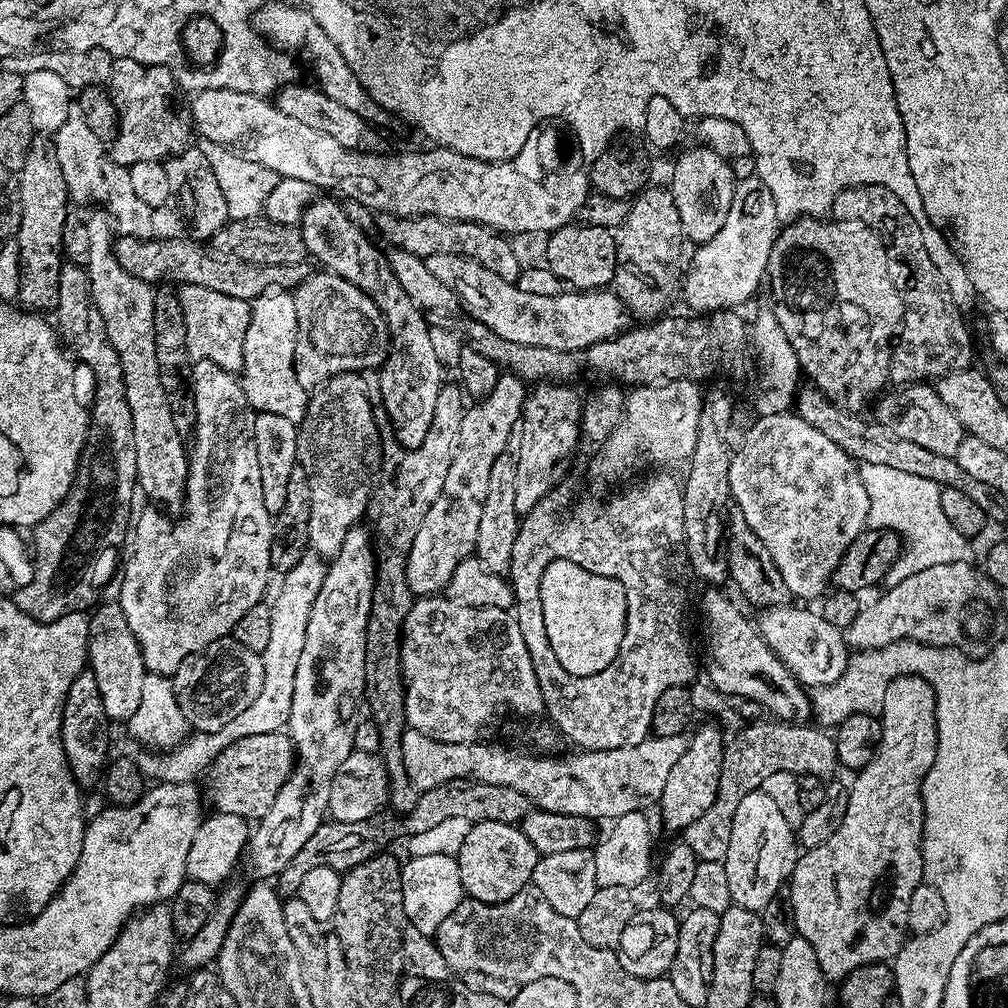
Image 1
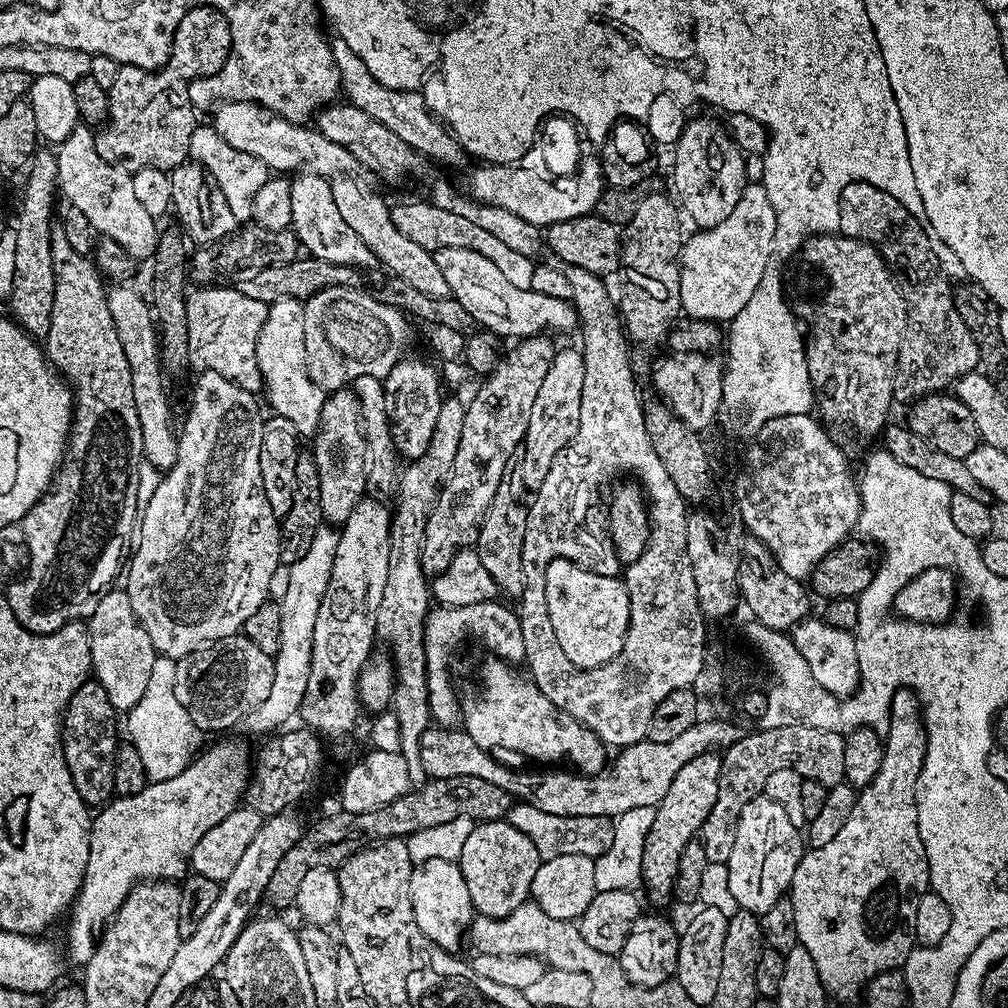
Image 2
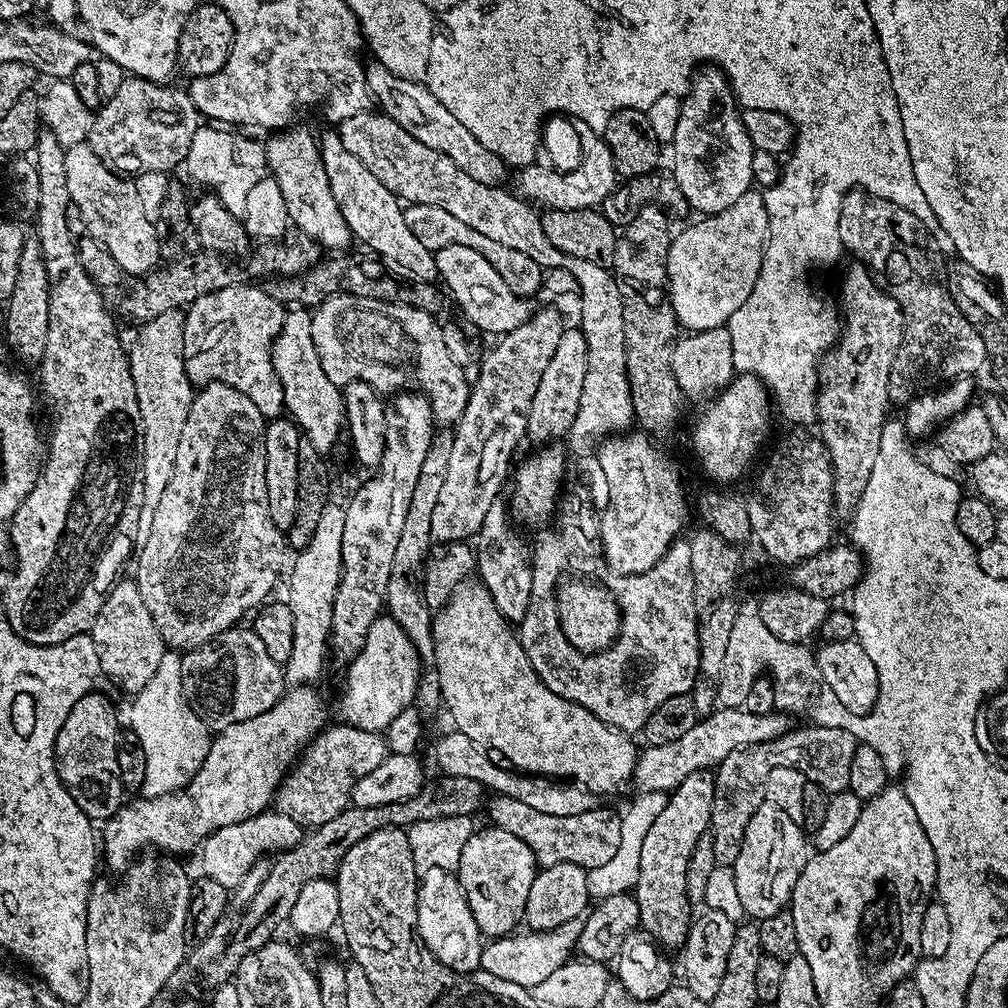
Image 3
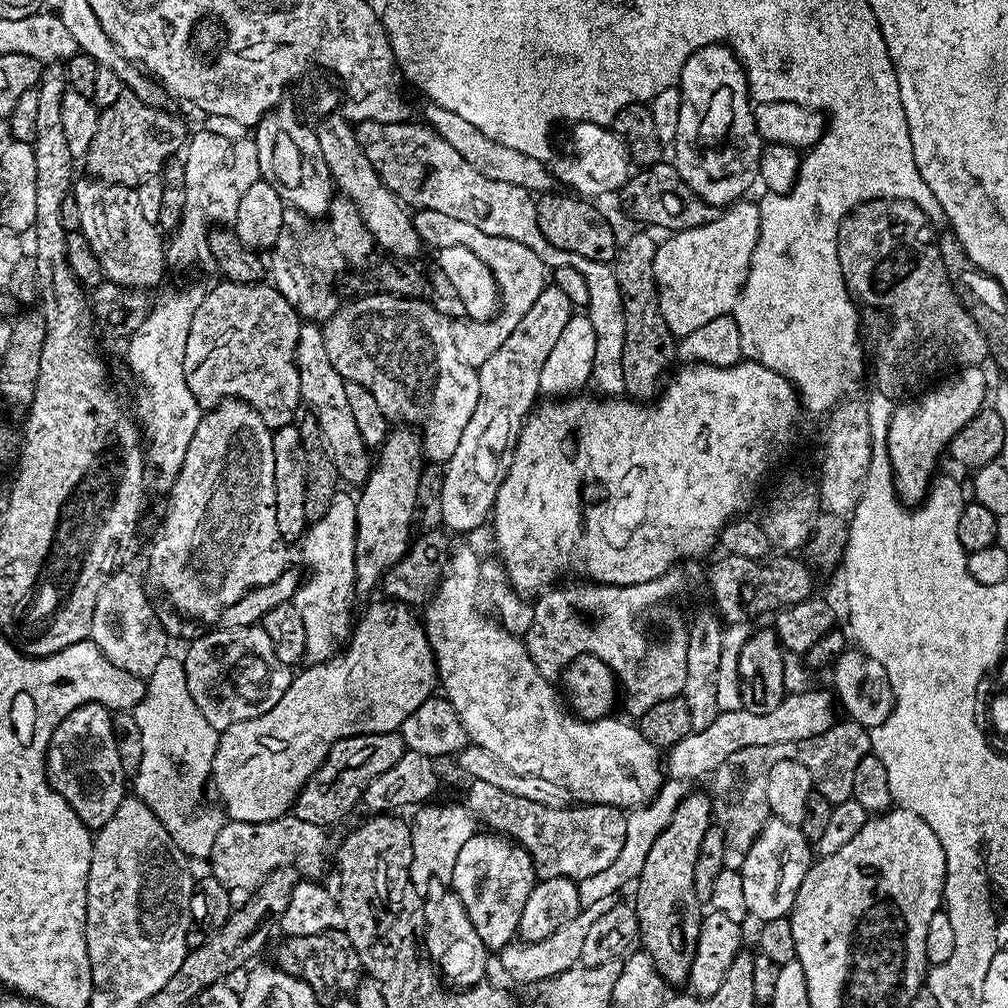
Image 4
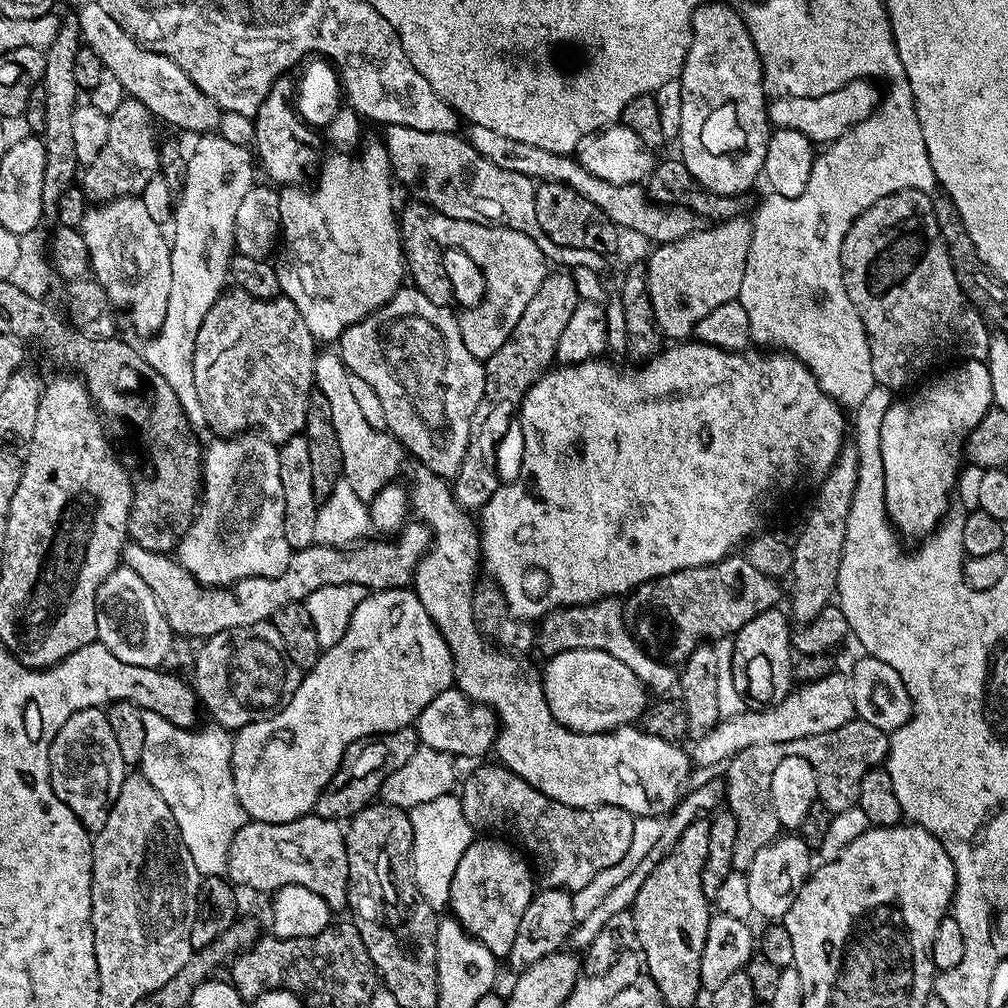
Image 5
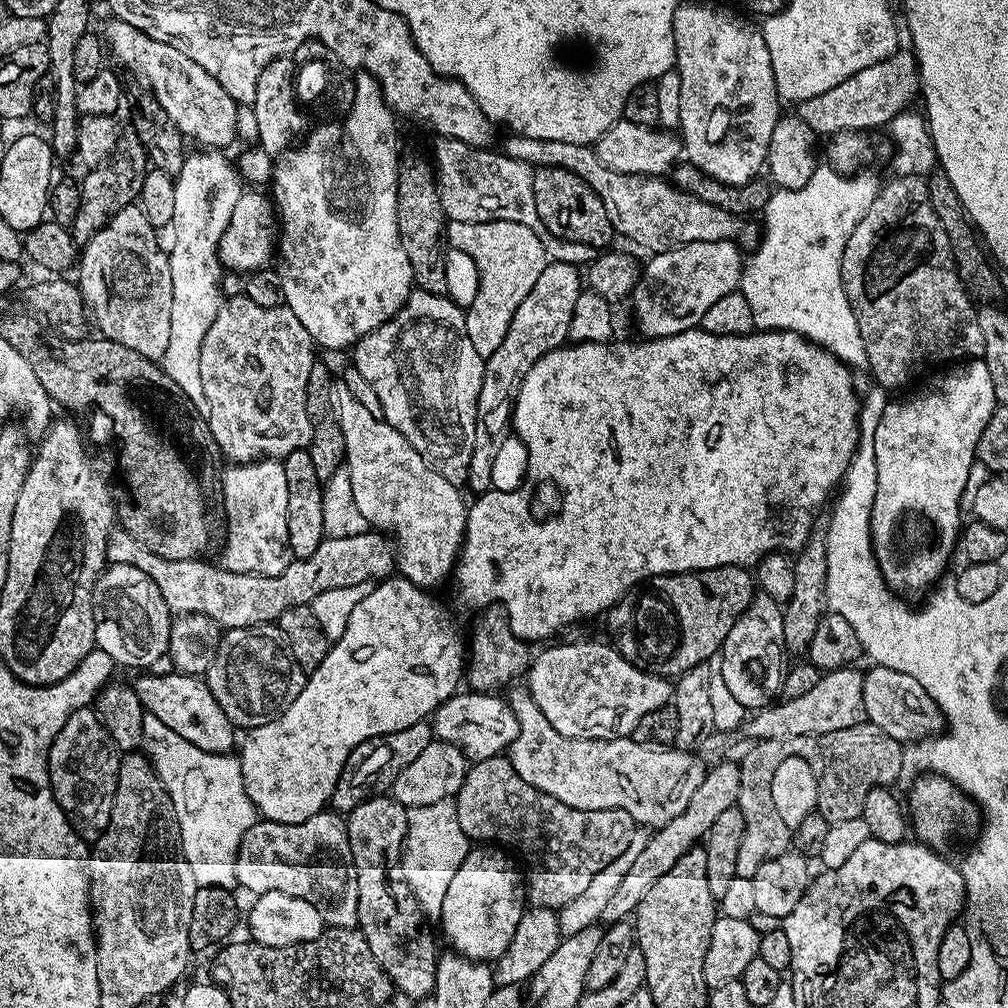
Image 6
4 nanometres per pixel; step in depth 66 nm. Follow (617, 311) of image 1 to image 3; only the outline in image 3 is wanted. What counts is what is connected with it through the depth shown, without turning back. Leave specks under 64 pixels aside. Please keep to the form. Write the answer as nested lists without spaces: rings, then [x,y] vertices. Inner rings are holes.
[[[446,246],[435,252],[436,270],[447,295],[454,301],[459,311],[478,326],[481,333],[496,332],[503,334],[522,326],[532,315],[534,308],[525,297],[514,294],[506,282],[502,282],[502,274],[478,254],[478,250],[470,250],[470,246]]]

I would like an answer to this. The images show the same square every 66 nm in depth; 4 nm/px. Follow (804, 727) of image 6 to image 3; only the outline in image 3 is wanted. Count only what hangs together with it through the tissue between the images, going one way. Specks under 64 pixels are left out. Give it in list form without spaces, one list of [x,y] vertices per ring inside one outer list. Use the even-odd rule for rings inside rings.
[[[744,706],[717,707],[710,715],[697,719],[696,725],[675,742],[666,742],[666,746],[645,747],[636,761],[634,784],[640,792],[670,793],[685,778],[690,778],[690,774],[719,768],[734,750],[784,736],[790,730],[788,721],[789,717],[779,711],[756,714],[748,712]]]

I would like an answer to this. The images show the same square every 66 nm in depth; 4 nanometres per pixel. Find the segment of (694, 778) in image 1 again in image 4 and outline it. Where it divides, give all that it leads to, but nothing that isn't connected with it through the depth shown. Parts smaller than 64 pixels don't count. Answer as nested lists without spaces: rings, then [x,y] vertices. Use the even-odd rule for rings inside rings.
[[[689,791],[684,801],[674,810],[674,818],[654,838],[650,854],[635,881],[634,907],[640,927],[639,943],[650,954],[658,974],[665,984],[687,985],[690,964],[694,962],[694,950],[698,946],[698,934],[702,919],[702,902],[694,890],[694,865],[698,862],[698,850],[702,850],[702,838],[706,838],[712,815],[712,797],[707,791]]]

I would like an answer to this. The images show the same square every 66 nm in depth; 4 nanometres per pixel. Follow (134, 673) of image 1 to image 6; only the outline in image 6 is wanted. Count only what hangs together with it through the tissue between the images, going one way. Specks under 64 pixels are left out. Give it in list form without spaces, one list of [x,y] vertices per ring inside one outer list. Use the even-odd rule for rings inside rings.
[[[109,563],[96,577],[92,613],[96,615],[96,648],[110,654],[113,665],[148,670],[151,664],[165,659],[174,616],[156,583],[142,570]]]

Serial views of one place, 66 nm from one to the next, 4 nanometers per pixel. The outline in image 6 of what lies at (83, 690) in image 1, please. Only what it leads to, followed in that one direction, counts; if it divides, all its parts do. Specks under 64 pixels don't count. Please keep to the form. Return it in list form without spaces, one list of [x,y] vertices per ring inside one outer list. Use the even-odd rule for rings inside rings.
[[[91,707],[80,708],[66,718],[66,726],[58,730],[58,734],[52,739],[52,745],[48,751],[48,781],[52,784],[52,792],[56,800],[74,821],[85,840],[92,842],[99,837],[101,832],[108,829],[112,807],[116,801],[116,787],[120,777],[120,761],[122,753],[110,738],[106,726],[102,726],[100,719],[96,717]]]

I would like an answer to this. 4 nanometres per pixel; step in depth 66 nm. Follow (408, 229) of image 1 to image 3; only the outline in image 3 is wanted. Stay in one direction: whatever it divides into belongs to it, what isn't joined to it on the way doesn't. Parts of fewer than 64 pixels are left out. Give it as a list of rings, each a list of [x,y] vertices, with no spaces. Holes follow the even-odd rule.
[[[409,204],[404,208],[404,217],[406,226],[410,226],[414,238],[418,238],[418,242],[422,242],[422,246],[426,246],[426,250],[433,254],[446,246],[470,246],[470,250],[478,250],[478,254],[482,254],[482,258],[486,258],[486,262],[490,262],[490,266],[494,266],[498,274],[502,274],[502,282],[506,282],[506,286],[510,286],[514,294],[532,298],[536,291],[541,291],[542,269],[537,262],[526,257],[521,251],[512,250],[499,242],[494,242],[493,239],[486,238],[479,230],[473,230],[472,227],[466,226],[466,222],[454,218],[454,214],[442,210],[442,206]]]

